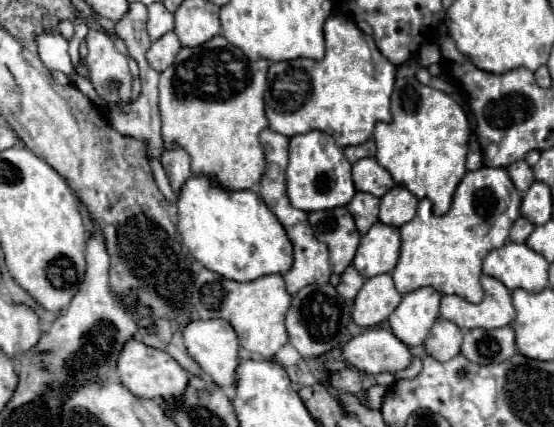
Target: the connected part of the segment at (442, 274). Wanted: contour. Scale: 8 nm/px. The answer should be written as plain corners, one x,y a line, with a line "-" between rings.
488,168
466,172
454,192
454,202
444,216
432,214
432,202
420,200
414,220
400,228
402,248
392,272
400,294
432,286
442,294
456,294
468,302
482,302
480,286
482,260
490,250
506,244
510,226
520,216
522,194
514,188
506,168

